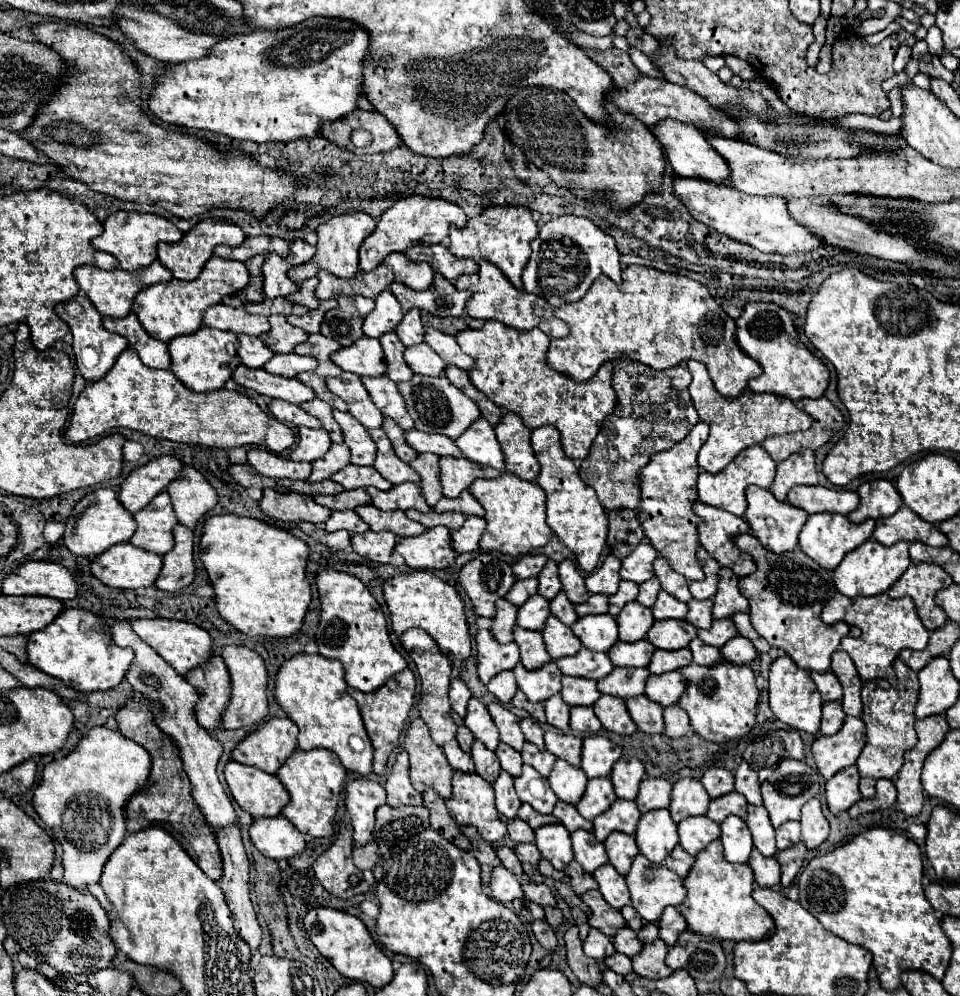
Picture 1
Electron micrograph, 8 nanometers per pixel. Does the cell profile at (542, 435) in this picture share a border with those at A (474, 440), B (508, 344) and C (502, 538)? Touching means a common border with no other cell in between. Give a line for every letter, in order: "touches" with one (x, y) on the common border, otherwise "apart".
A: apart
B: touches (560, 440)
C: touches (545, 506)

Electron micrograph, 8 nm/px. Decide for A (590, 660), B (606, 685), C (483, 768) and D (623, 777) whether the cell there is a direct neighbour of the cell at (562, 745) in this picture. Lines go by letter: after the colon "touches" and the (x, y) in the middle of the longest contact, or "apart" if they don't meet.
A: apart
B: apart
C: apart
D: apart

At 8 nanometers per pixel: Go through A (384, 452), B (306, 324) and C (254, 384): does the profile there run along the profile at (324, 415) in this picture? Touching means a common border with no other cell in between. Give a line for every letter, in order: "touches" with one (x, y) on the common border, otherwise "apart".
A: apart
B: apart
C: touches (307, 400)

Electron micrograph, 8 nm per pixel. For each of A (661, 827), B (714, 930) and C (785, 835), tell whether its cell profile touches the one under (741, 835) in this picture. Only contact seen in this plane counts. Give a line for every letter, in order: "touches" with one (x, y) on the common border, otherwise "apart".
A: apart
B: touches (725, 856)
C: apart

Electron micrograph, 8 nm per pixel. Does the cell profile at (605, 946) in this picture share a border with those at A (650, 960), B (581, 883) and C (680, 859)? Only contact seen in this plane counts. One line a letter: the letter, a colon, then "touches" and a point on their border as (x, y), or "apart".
A: apart
B: apart
C: apart

